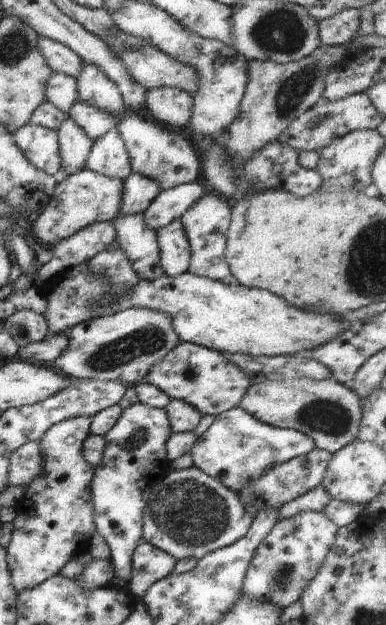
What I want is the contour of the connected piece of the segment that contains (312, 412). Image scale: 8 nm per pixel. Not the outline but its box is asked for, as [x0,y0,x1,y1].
[238,377,362,454]

